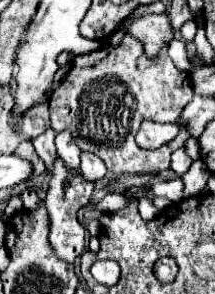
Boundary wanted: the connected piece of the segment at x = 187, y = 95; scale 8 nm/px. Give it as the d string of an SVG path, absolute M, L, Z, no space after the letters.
M125 34L121 44L117 46L103 46L91 54L85 56L75 56L71 62L71 70L63 78L61 86L53 92L51 96L51 128L55 134L69 130L71 136L75 136L75 144L79 144L81 150L93 152L99 156L107 170L113 174L157 174L161 170L167 170L171 164L171 154L185 144L185 134L179 134L175 140L169 144L163 144L157 150L143 150L135 142L137 130L143 120L153 120L153 122L175 122L185 108L185 104L193 98L191 92L191 80L189 74L179 70L173 60L167 54L167 44L165 48L155 56L149 58L145 54L143 42L133 38L131 34Z

